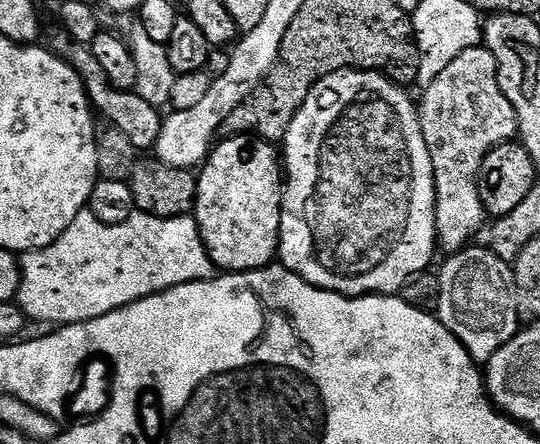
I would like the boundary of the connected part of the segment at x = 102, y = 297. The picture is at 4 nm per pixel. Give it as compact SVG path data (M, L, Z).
M84 210L76 214L72 226L59 240L47 248L37 248L21 257L22 281L18 291L17 305L31 321L43 320L50 326L82 324L104 314L114 312L155 292L167 292L181 284L197 280L213 280L216 269L202 241L198 221L193 215L150 216L147 212L135 211L124 222L105 224L96 214Z

